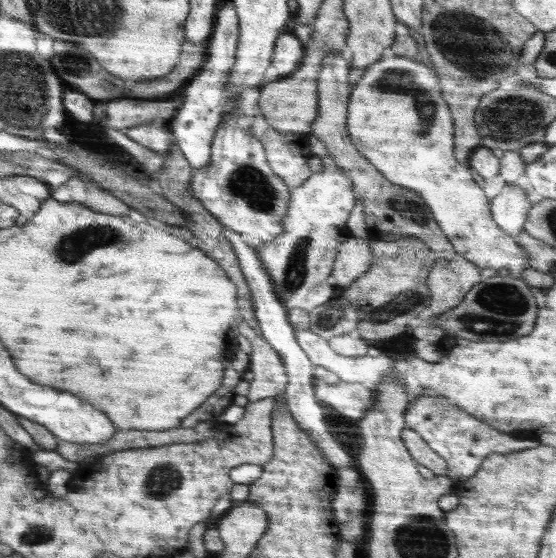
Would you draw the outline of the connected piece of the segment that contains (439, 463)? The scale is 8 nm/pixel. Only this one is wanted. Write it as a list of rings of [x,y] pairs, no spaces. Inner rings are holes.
[[[405,427],[401,439],[417,465],[428,468],[435,476],[447,476],[448,468],[443,457],[440,457],[417,432]]]

